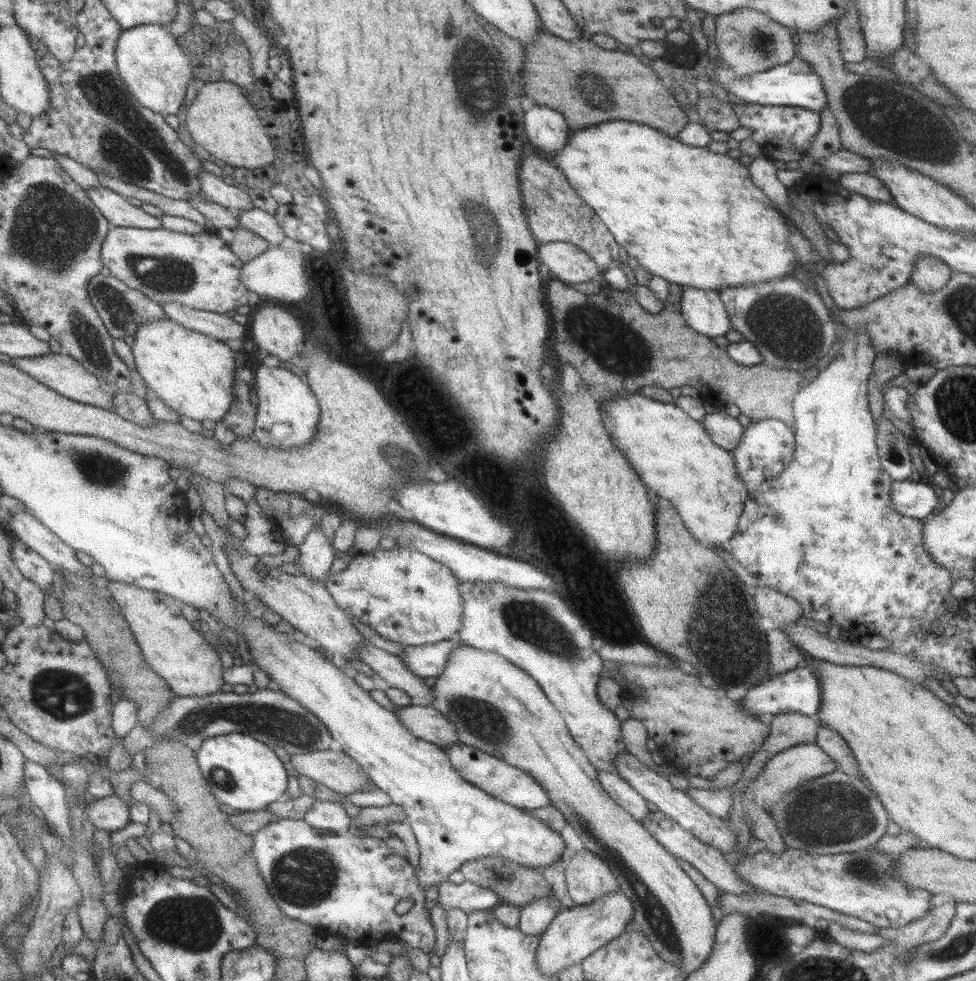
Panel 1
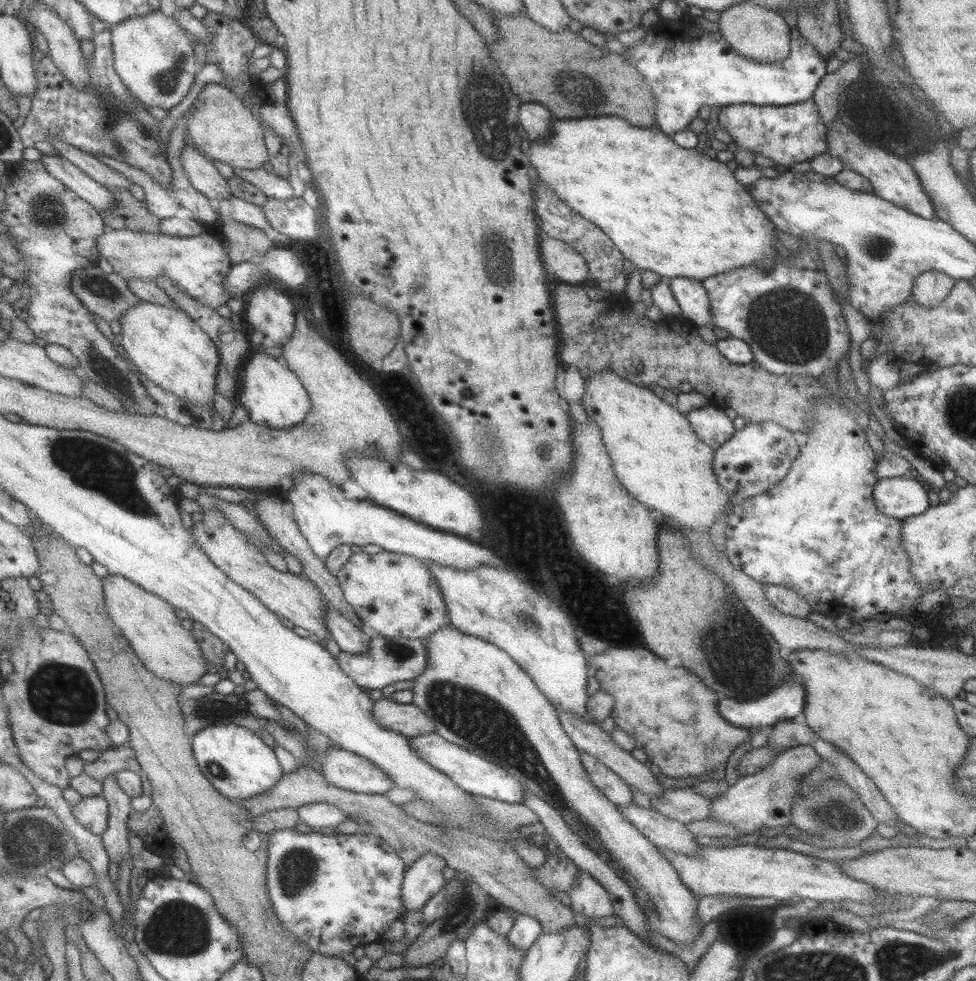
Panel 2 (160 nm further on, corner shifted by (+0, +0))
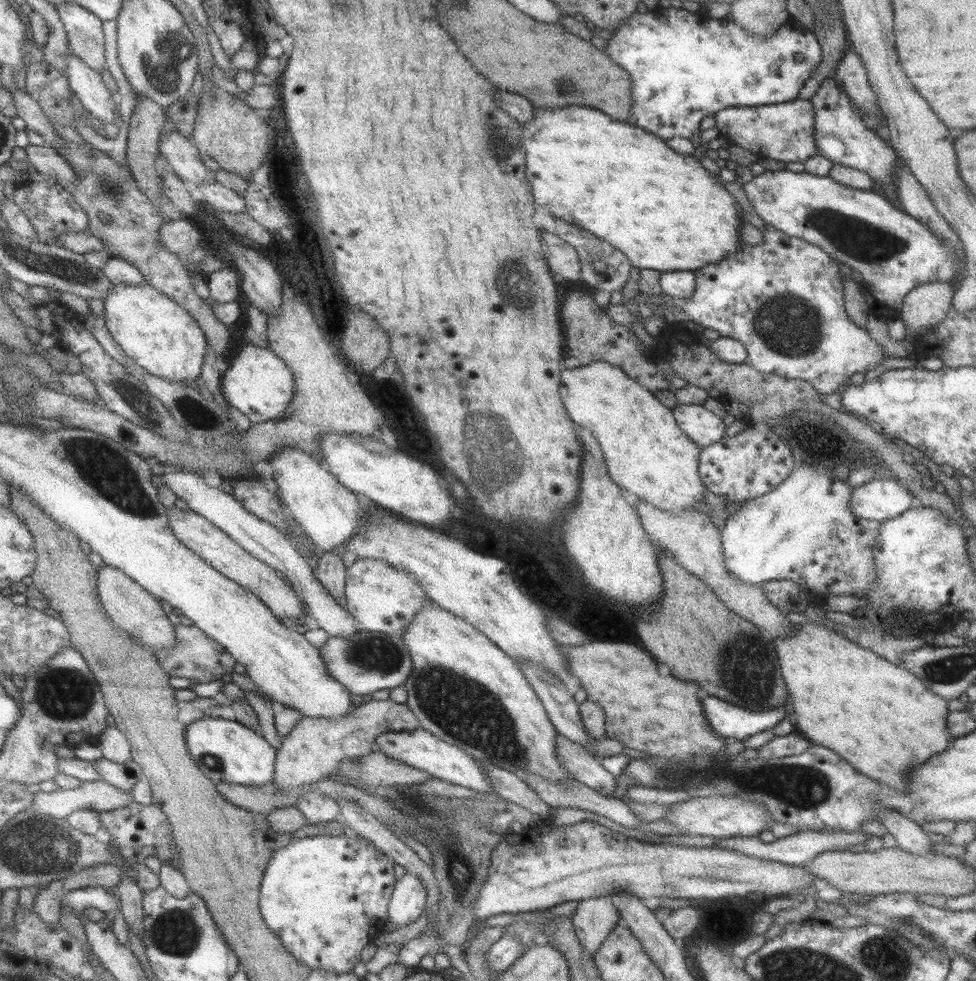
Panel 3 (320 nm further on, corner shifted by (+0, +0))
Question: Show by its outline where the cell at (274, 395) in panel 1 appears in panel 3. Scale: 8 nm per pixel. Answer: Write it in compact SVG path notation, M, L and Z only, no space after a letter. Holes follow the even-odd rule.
M252 343L240 344L221 374L221 394L226 402L247 417L252 424L277 418L286 408L295 390L293 374L272 350Z

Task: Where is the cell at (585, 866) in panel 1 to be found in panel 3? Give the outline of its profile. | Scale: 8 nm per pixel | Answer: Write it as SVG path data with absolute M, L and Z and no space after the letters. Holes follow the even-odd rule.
M607 895L577 901L576 911L571 918L573 934L587 956L595 956L620 918L609 898L610 895Z

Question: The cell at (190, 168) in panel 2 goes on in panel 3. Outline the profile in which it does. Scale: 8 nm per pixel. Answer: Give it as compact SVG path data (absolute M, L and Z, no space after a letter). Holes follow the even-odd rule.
M177 131L158 136L158 152L166 159L169 169L183 181L195 186L201 183L212 183L213 173L203 166L200 154L191 139Z

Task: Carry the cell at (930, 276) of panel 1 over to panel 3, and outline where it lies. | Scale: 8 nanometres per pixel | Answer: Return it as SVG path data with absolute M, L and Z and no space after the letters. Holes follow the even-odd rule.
M926 282L913 288L904 298L898 314L904 327L924 334L937 326L952 306L953 288L947 282Z

